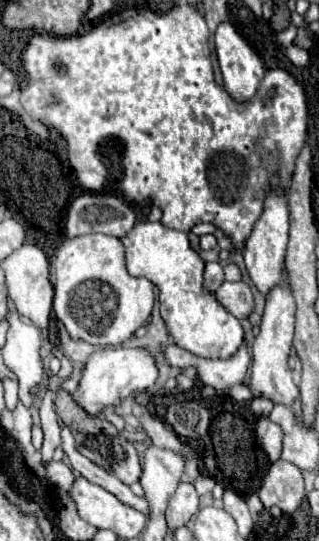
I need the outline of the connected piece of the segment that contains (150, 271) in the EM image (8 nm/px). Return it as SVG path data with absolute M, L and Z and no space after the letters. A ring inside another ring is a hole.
M145 221L137 223L121 241L127 249L127 271L133 273L133 277L149 279L159 289L161 317L175 345L207 359L227 359L239 349L243 327L225 307L221 307L215 293L203 287L205 261L191 249L187 233L169 229L163 223Z

